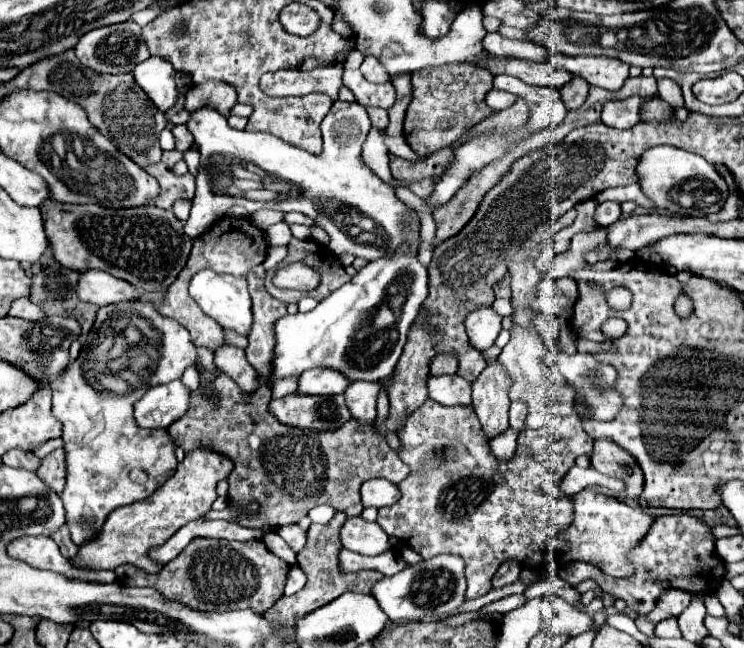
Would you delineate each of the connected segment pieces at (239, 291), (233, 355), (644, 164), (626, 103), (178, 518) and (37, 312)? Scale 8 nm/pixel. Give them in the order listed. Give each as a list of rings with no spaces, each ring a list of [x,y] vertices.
[[[204,268],[204,270],[196,272],[194,278],[190,280],[188,292],[190,292],[192,300],[202,308],[202,312],[208,314],[210,318],[214,318],[220,326],[236,330],[238,334],[244,334],[244,336],[248,334],[250,322],[252,322],[252,302],[250,302],[250,294],[248,294],[244,278],[232,280],[230,276],[222,276],[210,268]]]
[[[222,344],[214,350],[214,364],[218,370],[228,374],[244,392],[254,392],[254,378],[258,372],[248,364],[244,350],[232,344]]]
[[[654,146],[646,150],[638,160],[636,176],[642,192],[652,200],[654,208],[680,216],[686,216],[686,212],[688,216],[696,216],[700,212],[718,212],[728,196],[728,184],[712,164],[698,154],[674,146]]]
[[[640,96],[606,102],[604,110],[602,110],[602,122],[610,128],[630,128],[640,122],[638,110],[640,110],[642,102],[644,102],[644,98],[640,98]]]
[[[208,450],[188,452],[186,458],[178,464],[174,476],[168,478],[164,486],[160,486],[142,502],[126,504],[112,510],[102,526],[102,532],[98,532],[96,538],[80,544],[76,556],[68,562],[76,568],[88,570],[114,570],[120,564],[134,564],[146,572],[158,572],[162,564],[150,562],[150,558],[146,556],[148,548],[166,542],[166,538],[170,538],[190,520],[202,518],[210,510],[212,502],[218,498],[216,484],[228,478],[230,468],[234,468],[234,464],[222,454],[214,454]]]
[[[16,298],[12,308],[10,308],[10,316],[16,316],[16,318],[24,318],[24,320],[42,320],[44,314],[38,306],[34,306],[28,298]]]

